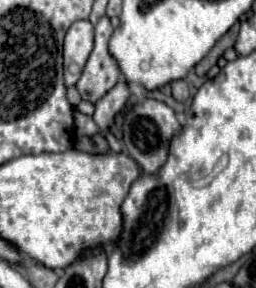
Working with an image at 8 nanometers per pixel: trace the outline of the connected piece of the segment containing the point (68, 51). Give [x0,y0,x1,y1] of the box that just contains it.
[63,19,93,87]

